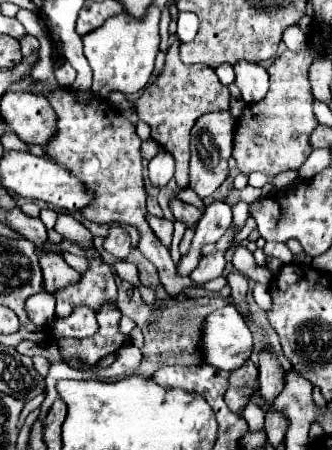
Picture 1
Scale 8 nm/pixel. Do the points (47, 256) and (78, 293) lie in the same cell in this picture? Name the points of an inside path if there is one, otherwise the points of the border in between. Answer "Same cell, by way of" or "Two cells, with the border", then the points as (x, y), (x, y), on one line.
Two cells, with the border (53, 293), (56, 292), (59, 288), (64, 288), (70, 286), (71, 284), (77, 283), (79, 281), (81, 274)

